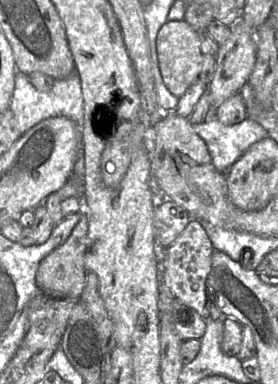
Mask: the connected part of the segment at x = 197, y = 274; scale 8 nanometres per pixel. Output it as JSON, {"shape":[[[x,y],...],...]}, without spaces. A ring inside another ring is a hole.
{"shape":[[[192,219],[174,242],[166,248],[161,263],[161,281],[170,290],[174,298],[193,308],[205,320],[211,320],[208,308],[206,281],[211,270],[212,242],[202,226],[202,222]]]}

